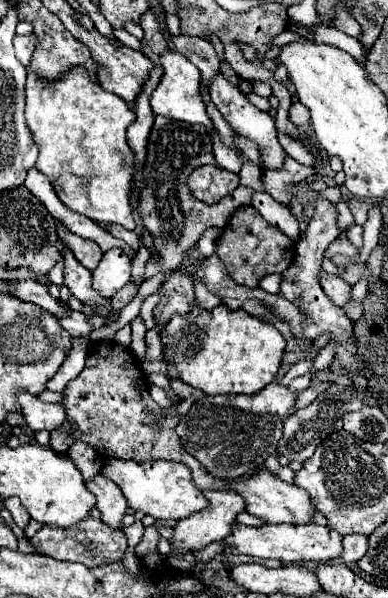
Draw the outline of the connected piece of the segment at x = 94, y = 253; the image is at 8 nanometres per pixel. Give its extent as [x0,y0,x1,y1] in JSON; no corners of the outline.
[57,226,103,270]

